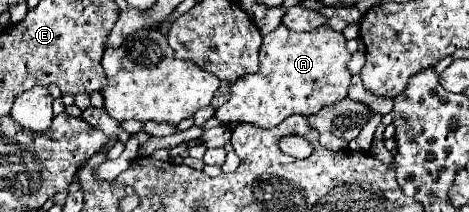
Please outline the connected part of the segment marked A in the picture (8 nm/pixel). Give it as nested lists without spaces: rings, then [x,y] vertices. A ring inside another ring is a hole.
[[[279,25],[279,29],[263,37],[259,71],[233,83],[229,101],[215,111],[215,117],[223,123],[247,121],[259,127],[275,127],[293,113],[313,115],[321,107],[347,97],[347,87],[351,83],[351,73],[347,71],[349,57],[351,53],[345,47],[343,33],[327,25],[309,33],[295,33]]]

